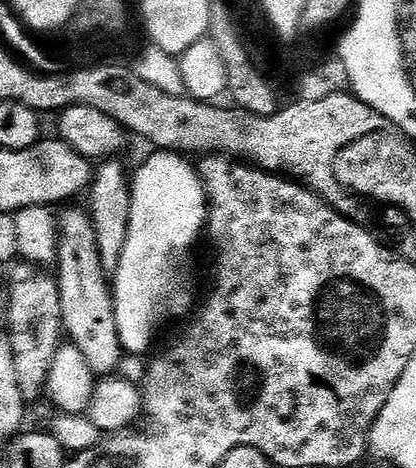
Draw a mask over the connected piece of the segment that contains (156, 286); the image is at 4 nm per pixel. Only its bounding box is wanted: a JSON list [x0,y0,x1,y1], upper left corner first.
[113,150,207,354]

